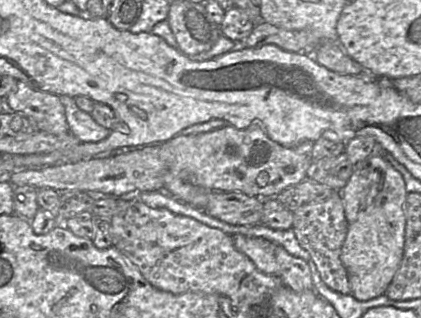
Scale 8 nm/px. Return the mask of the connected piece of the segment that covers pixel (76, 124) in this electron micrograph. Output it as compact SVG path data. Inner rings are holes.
M62 95L60 96L60 100L65 108L69 131L81 143L97 143L108 137L110 130L99 125L90 113L79 109L75 98Z

